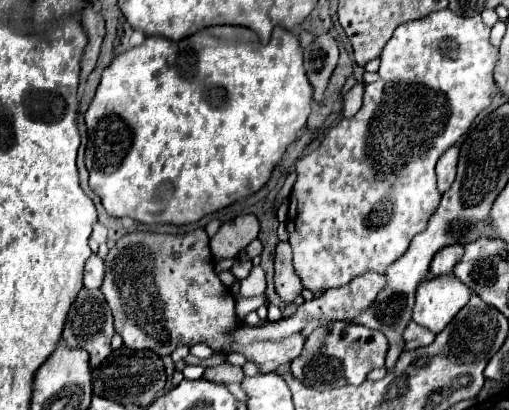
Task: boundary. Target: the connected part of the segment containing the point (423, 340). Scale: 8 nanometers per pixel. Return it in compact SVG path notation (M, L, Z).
M414 321L408 323L408 329L404 331L404 341L406 341L406 349L416 349L416 347L424 347L424 345L430 345L434 341L434 333Z

